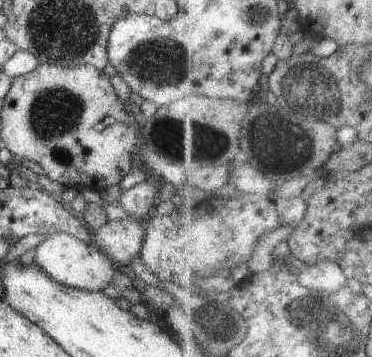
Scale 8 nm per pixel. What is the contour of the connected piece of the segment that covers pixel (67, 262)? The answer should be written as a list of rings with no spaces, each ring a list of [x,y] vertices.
[[[65,232],[49,233],[35,248],[35,266],[39,266],[51,280],[67,288],[100,292],[108,284],[113,284],[113,262],[99,251],[94,243],[81,242],[80,239]]]

